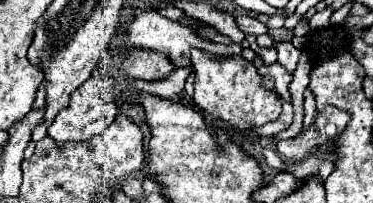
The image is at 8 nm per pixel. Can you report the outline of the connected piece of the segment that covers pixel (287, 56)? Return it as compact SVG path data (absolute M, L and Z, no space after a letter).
M282 42L277 45L278 62L292 75L296 69L301 52L290 45L290 42Z

